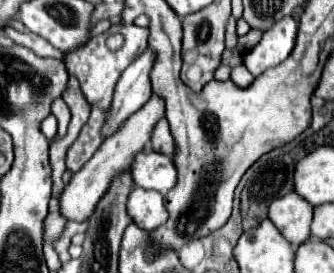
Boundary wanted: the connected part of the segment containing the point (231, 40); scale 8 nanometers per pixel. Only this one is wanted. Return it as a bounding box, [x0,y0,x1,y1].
[226,17,238,49]

